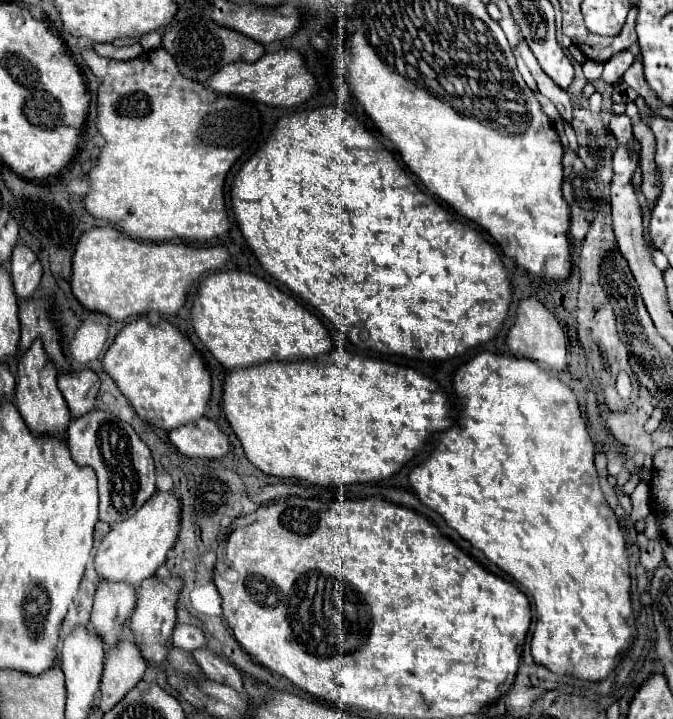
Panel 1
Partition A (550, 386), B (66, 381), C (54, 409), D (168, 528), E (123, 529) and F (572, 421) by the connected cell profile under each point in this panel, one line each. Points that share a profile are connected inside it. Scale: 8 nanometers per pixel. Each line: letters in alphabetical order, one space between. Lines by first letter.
A F
B
C
D E

